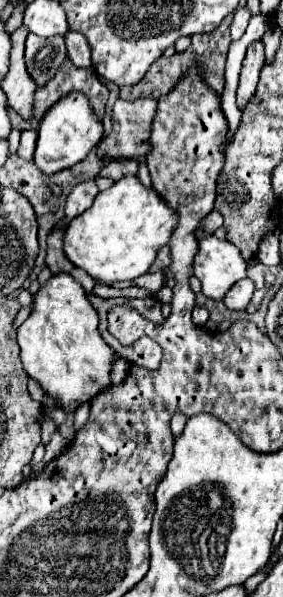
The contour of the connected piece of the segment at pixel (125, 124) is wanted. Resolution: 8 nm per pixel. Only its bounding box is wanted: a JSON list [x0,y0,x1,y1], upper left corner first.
[99,98,155,158]

